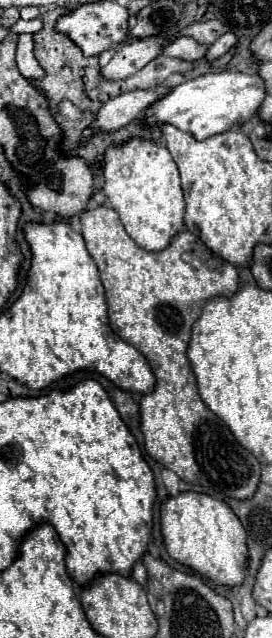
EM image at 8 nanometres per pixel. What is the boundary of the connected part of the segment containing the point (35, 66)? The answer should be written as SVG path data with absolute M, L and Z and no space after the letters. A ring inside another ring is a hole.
M20 34L18 38L18 50L16 50L16 62L18 70L26 80L42 80L46 72L42 70L40 62L34 56L34 38L32 34Z

